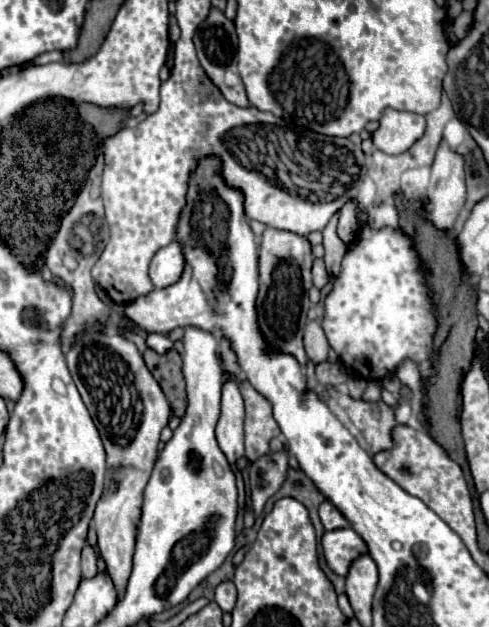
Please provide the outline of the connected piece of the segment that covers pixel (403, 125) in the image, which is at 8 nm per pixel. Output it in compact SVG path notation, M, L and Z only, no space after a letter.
M387 108L379 120L379 128L373 132L373 142L385 154L401 154L407 152L423 136L423 132L425 132L425 118L421 114Z

